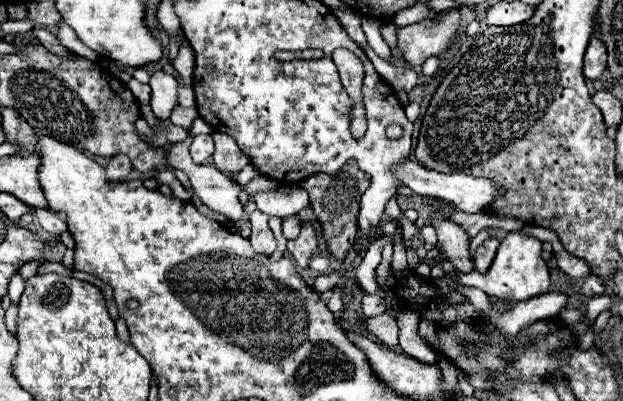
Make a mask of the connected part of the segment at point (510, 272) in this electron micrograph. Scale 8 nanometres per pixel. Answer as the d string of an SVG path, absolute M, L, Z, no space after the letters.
M523 233L521 235L507 235L501 241L499 251L497 251L497 255L493 259L493 265L489 267L487 273L479 273L479 271L471 271L471 273L447 271L443 277L431 279L431 285L435 289L439 289L441 295L447 295L451 291L451 287L449 287L451 279L459 287L481 289L489 297L493 297L497 301L507 301L507 303L527 301L531 297L539 297L539 295L549 291L549 267L547 267L545 259L541 257L541 241L537 241L535 237L527 237Z

